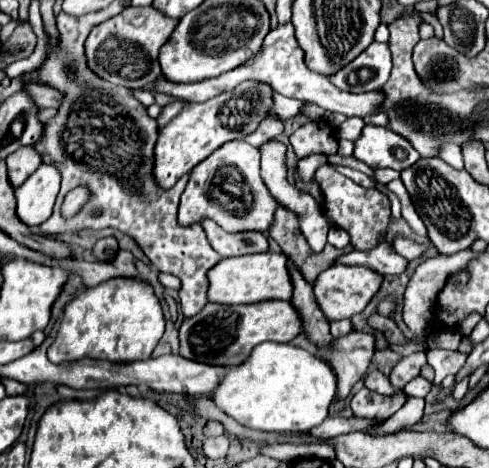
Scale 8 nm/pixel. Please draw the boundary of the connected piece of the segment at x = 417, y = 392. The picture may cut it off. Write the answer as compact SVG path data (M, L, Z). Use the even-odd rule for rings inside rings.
M415 376L405 388L403 388L409 396L419 396L419 398L425 398L427 392L431 390L431 382L425 380L423 376Z

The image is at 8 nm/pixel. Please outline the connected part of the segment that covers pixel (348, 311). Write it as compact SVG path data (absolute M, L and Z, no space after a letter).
M333 264L317 276L317 280L313 284L313 294L315 294L319 308L327 316L327 320L335 322L335 320L343 320L343 318L353 318L355 314L363 312L365 306L371 302L371 298L377 294L381 280L383 280L381 274L377 274L365 266Z

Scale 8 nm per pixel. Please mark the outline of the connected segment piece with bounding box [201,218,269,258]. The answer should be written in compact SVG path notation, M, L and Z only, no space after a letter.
M203 218L201 222L209 244L223 256L243 256L243 254L259 254L269 252L267 236L263 232L225 232L211 218Z

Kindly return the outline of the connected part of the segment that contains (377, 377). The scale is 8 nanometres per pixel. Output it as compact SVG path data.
M371 372L369 376L367 376L367 380L365 380L365 386L369 388L369 390L375 390L375 392L379 392L379 394L395 394L395 388L389 384L389 378L387 376L383 376L381 372Z

